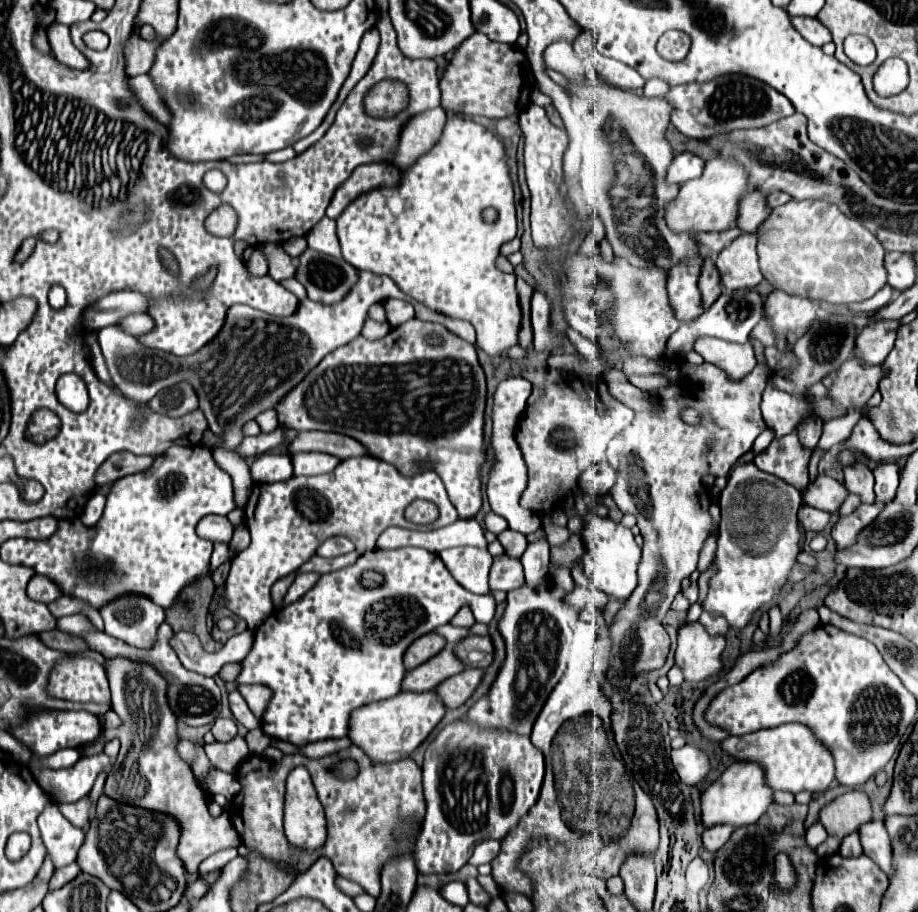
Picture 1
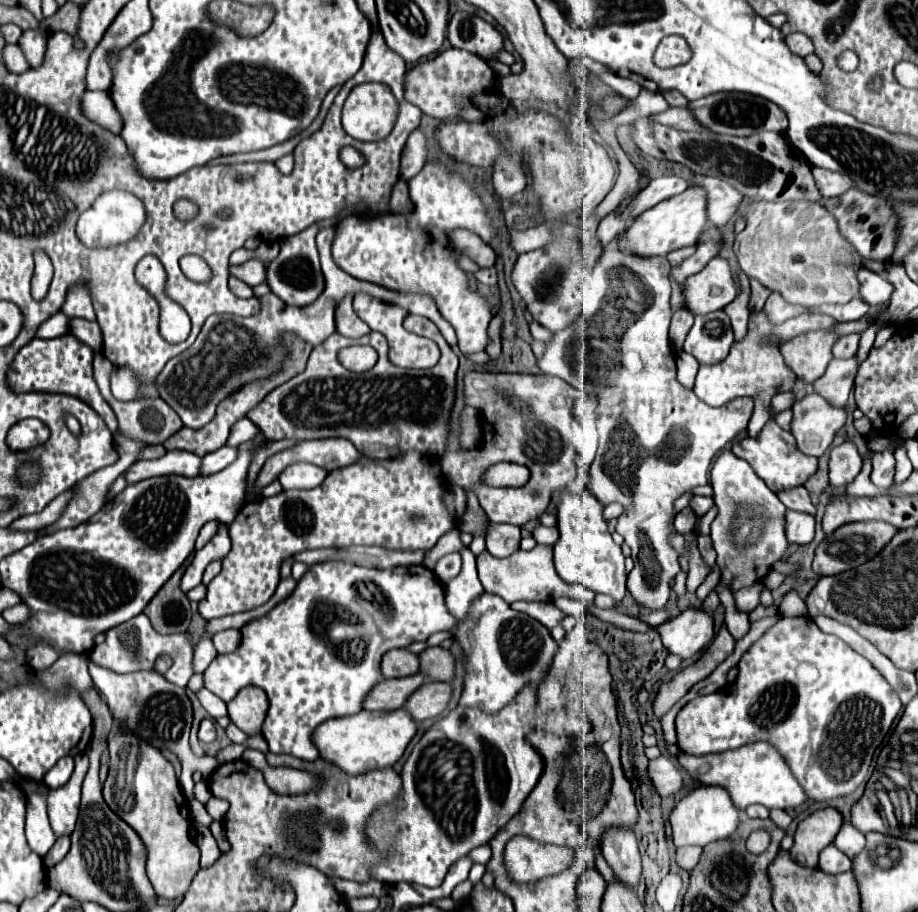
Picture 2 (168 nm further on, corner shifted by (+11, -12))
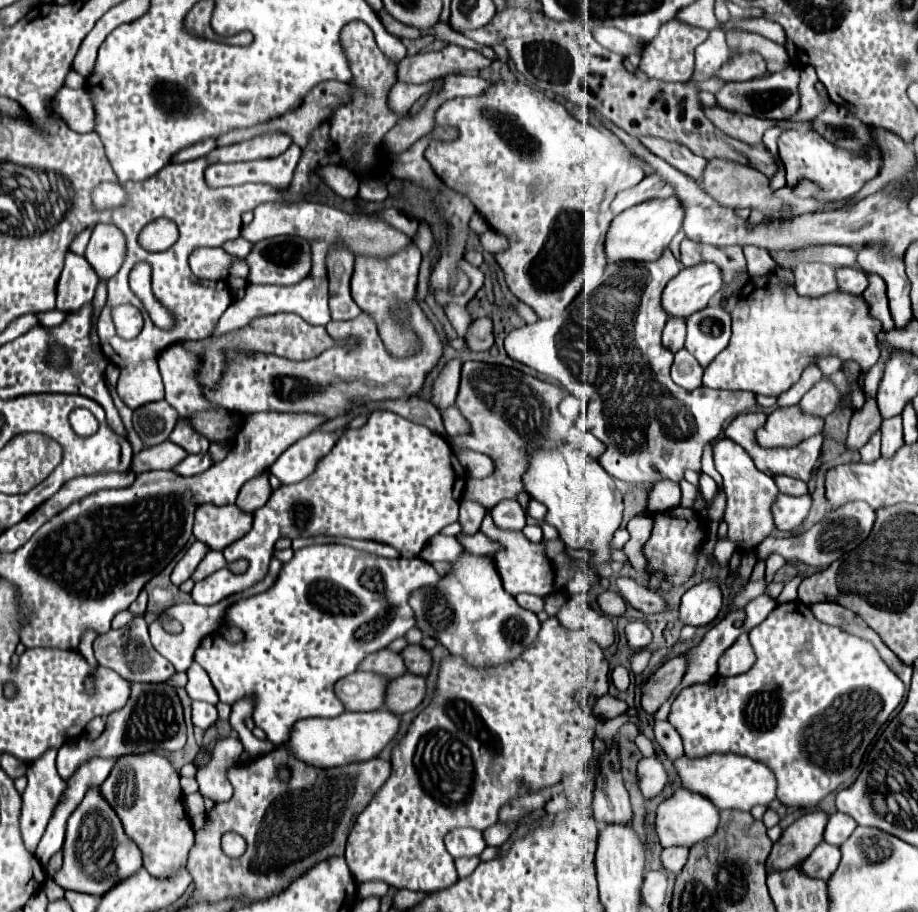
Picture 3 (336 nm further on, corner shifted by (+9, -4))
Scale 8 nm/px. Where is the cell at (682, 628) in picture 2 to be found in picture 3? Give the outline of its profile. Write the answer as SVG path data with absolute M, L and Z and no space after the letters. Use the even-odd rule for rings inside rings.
M714 580L692 586L680 600L678 620L682 626L708 626L722 608L722 592Z

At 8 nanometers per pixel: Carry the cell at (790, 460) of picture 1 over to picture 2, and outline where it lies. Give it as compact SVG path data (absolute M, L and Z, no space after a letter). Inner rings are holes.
M768 420L762 428L762 432L754 438L746 436L744 440L732 444L732 452L746 460L752 470L768 484L770 490L774 492L780 492L780 490L788 490L788 488L794 488L794 486L802 486L818 468L818 458L812 458L812 456L806 456L802 454L798 448L796 448L796 440L790 432L782 430L774 420Z

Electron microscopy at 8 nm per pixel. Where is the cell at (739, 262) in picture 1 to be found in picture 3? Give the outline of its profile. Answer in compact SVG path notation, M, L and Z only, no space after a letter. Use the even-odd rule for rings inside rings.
M712 262L682 268L680 274L676 274L664 288L664 310L670 316L688 318L690 314L712 304L722 286L722 270Z

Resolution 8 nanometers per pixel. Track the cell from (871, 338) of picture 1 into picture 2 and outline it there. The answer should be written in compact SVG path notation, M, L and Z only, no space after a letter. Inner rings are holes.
M856 358L850 360L832 360L826 368L826 372L812 384L814 394L822 396L834 406L844 406L848 400L848 394L854 386L854 376L858 372Z

